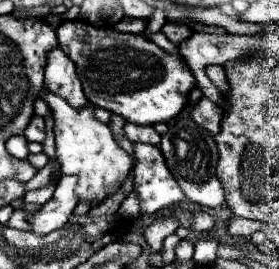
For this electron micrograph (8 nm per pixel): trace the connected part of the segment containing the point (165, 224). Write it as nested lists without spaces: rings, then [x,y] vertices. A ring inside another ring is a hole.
[[[163,218],[163,220],[157,220],[153,222],[147,230],[145,230],[145,238],[147,238],[147,244],[151,246],[153,252],[159,252],[161,250],[161,244],[163,240],[173,234],[177,230],[179,222],[175,218]]]

